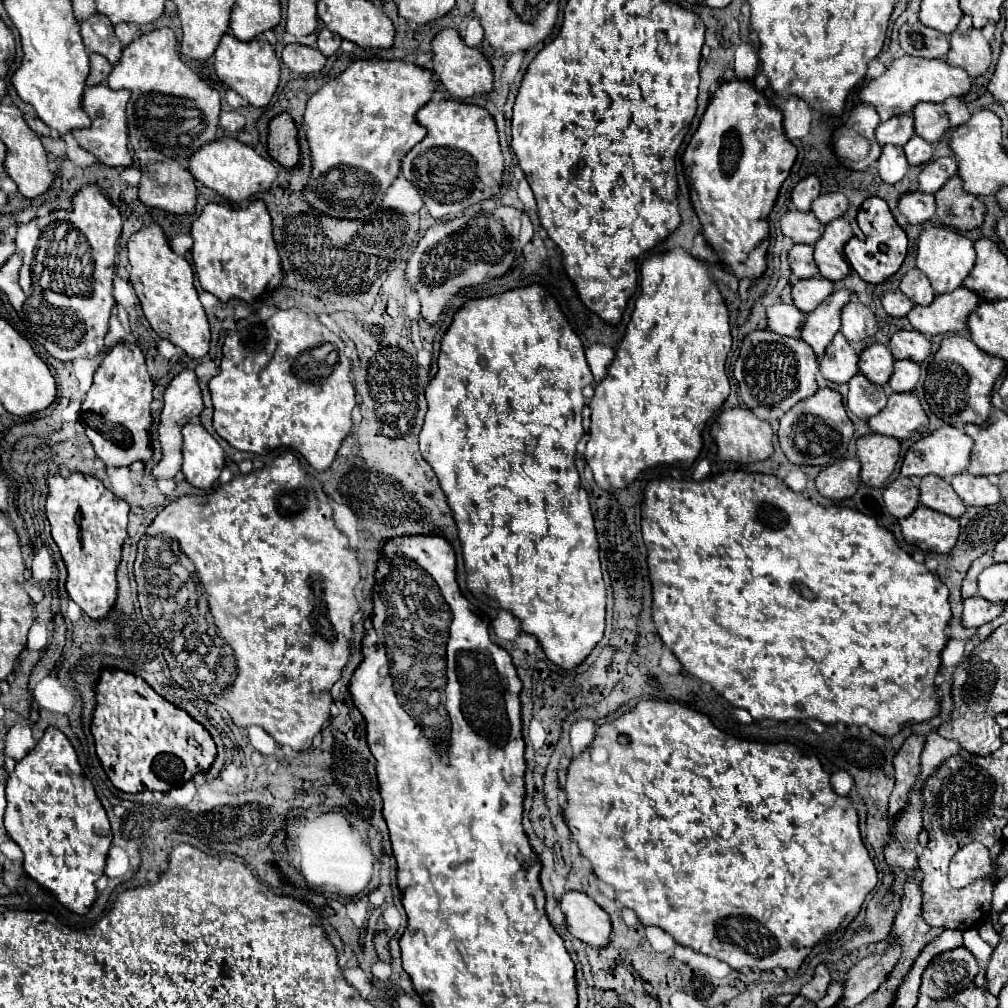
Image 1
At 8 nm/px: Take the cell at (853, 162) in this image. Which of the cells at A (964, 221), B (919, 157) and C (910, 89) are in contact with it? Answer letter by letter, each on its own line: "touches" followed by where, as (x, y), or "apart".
A: apart
B: apart
C: touches (874, 109)

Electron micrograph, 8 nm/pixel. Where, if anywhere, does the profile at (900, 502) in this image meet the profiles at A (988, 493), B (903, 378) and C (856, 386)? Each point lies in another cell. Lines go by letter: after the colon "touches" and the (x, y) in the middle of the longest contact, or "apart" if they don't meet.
A: apart
B: apart
C: apart

